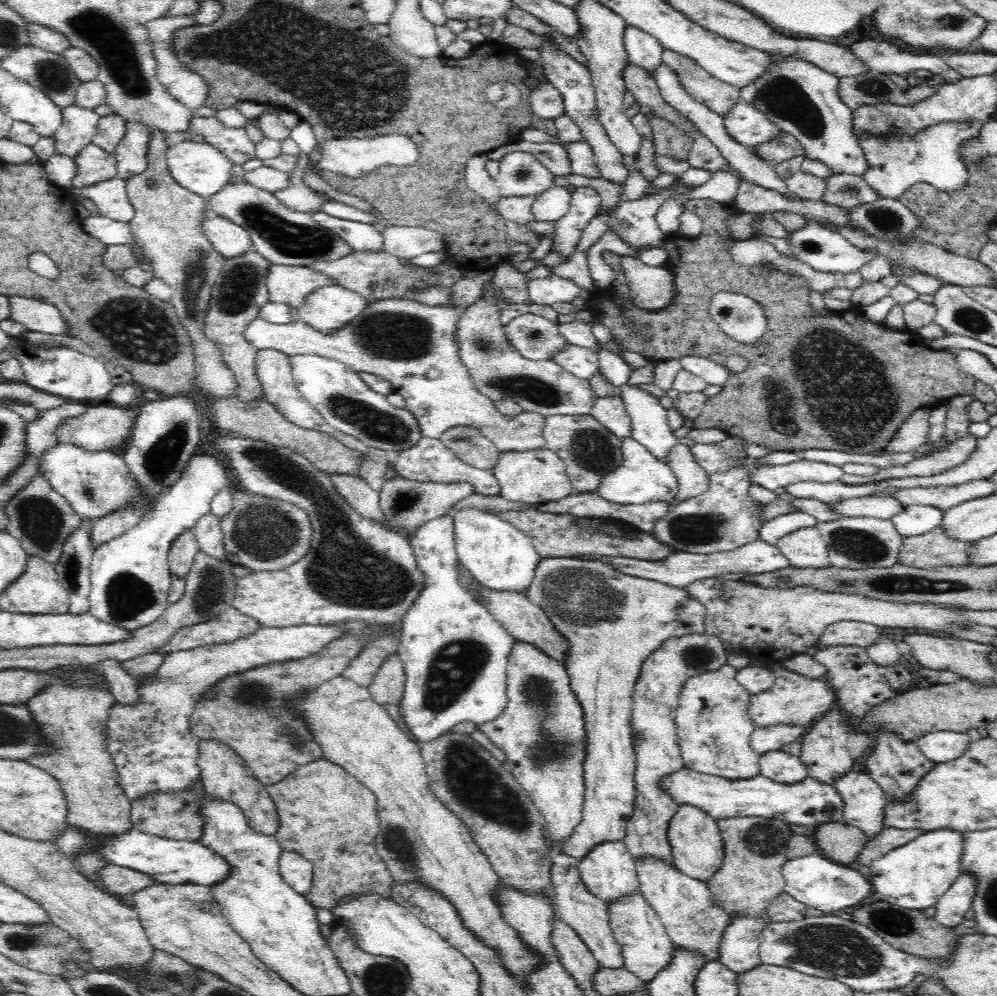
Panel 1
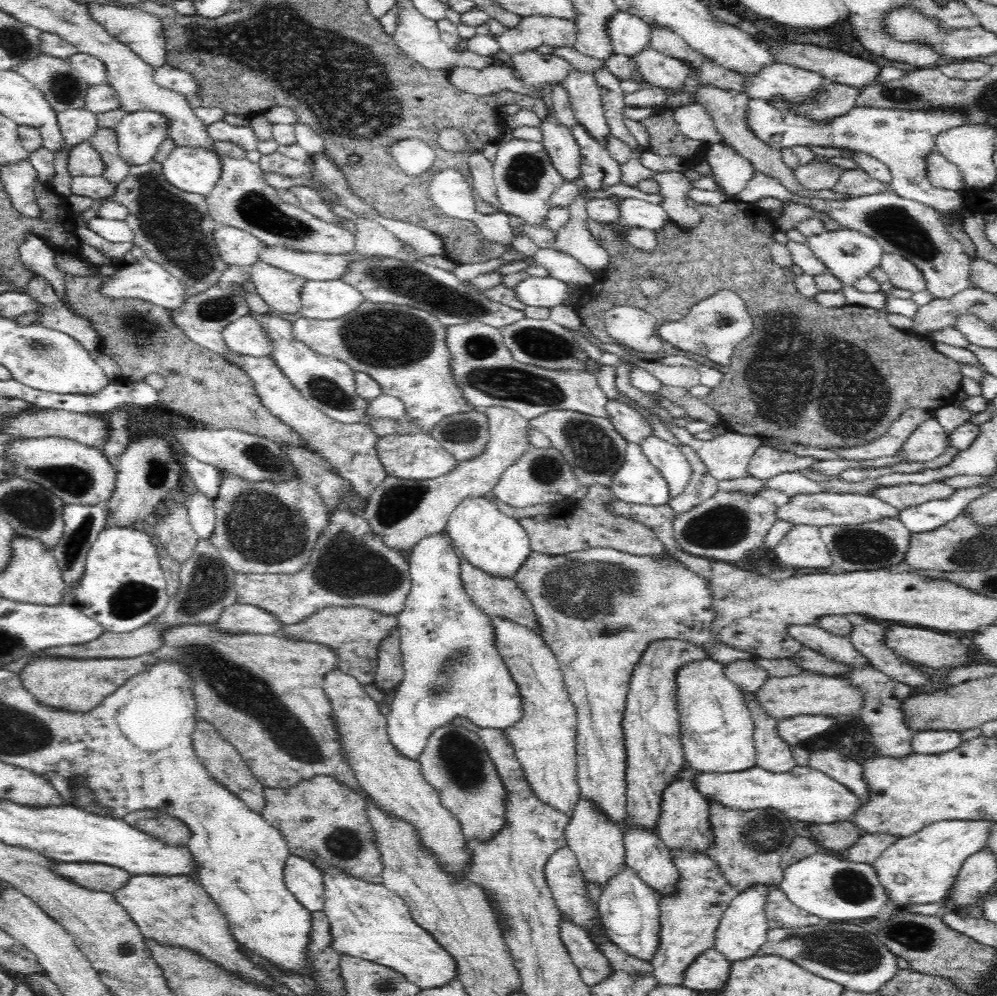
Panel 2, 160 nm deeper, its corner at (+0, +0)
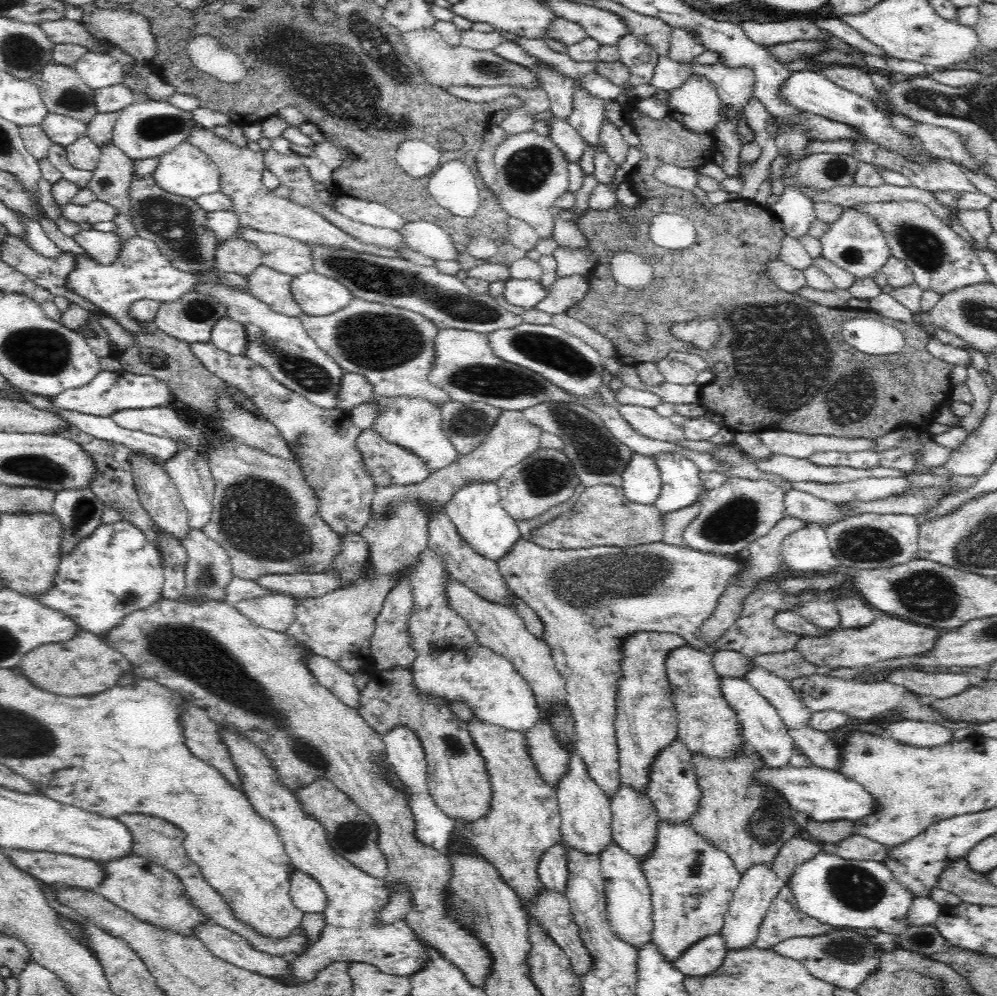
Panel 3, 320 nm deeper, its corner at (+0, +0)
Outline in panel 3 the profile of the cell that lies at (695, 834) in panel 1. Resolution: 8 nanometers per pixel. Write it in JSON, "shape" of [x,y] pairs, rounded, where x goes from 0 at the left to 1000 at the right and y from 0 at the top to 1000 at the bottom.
{"shape":[[[676,742],[670,749],[658,756],[650,774],[648,796],[660,812],[661,824],[672,826],[691,825],[701,810],[703,793],[694,769],[692,752],[682,742]]]}

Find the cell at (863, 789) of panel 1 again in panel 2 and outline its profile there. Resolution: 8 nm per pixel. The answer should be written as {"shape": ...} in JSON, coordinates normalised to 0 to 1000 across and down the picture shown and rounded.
{"shape":[[[814,751],[811,754],[811,768],[824,774],[835,782],[853,791],[863,800],[863,810],[870,806],[871,788],[866,780],[866,770],[859,763],[849,761],[845,755],[837,751]]]}

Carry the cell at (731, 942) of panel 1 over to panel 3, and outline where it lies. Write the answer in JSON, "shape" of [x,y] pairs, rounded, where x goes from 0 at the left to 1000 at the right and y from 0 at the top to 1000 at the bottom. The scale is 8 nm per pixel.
{"shape":[[[766,866],[755,867],[748,876],[743,877],[743,885],[735,896],[736,900],[731,908],[730,916],[726,922],[727,927],[722,936],[729,952],[750,952],[750,950],[756,949],[766,919],[786,889],[787,887],[775,872]]]}

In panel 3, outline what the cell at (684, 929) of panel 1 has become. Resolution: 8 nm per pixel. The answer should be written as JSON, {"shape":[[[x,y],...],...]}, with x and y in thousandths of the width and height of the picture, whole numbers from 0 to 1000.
{"shape":[[[622,786],[615,800],[611,801],[611,810],[614,814],[614,839],[615,843],[626,851],[634,860],[644,865],[657,850],[659,827],[661,826],[660,812],[649,796],[642,796],[628,786]]]}

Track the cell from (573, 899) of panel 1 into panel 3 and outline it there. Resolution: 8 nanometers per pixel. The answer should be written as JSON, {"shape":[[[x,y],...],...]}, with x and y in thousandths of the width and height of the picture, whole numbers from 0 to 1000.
{"shape":[[[563,846],[555,847],[546,854],[542,860],[539,877],[546,891],[558,893],[567,898],[571,871],[569,855]]]}

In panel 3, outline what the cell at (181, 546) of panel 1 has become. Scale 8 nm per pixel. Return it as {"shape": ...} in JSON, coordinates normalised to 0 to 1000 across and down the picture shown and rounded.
{"shape":[[[132,453],[129,462],[130,467],[132,467],[132,479],[134,479],[135,492],[140,500],[140,505],[153,521],[156,530],[164,532],[182,544],[185,539],[191,536],[192,532],[189,511],[185,508],[173,480],[165,472],[164,464],[138,453]]]}

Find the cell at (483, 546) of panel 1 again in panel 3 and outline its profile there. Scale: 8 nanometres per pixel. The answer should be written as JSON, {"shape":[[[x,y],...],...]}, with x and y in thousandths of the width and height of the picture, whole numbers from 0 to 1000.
{"shape":[[[469,484],[446,508],[446,513],[459,535],[477,555],[499,564],[524,540],[518,524],[503,506],[502,492],[498,484]]]}

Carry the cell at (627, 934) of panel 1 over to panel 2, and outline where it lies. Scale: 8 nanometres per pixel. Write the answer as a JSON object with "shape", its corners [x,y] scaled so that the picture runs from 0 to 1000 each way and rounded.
{"shape":[[[628,867],[605,890],[599,913],[611,944],[629,958],[652,967],[662,952],[663,928],[659,896]]]}

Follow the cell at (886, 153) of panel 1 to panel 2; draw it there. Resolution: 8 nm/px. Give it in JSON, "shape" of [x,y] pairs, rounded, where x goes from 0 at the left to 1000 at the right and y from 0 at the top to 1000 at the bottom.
{"shape":[[[940,151],[933,153],[929,159],[929,175],[935,186],[941,190],[968,191],[967,180],[961,168]]]}

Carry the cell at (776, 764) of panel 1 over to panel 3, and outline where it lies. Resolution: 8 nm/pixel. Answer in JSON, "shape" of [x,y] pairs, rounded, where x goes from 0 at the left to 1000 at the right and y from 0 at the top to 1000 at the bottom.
{"shape":[[[723,679],[722,693],[744,729],[745,743],[762,758],[767,769],[784,771],[799,754],[780,714],[747,681]]]}

